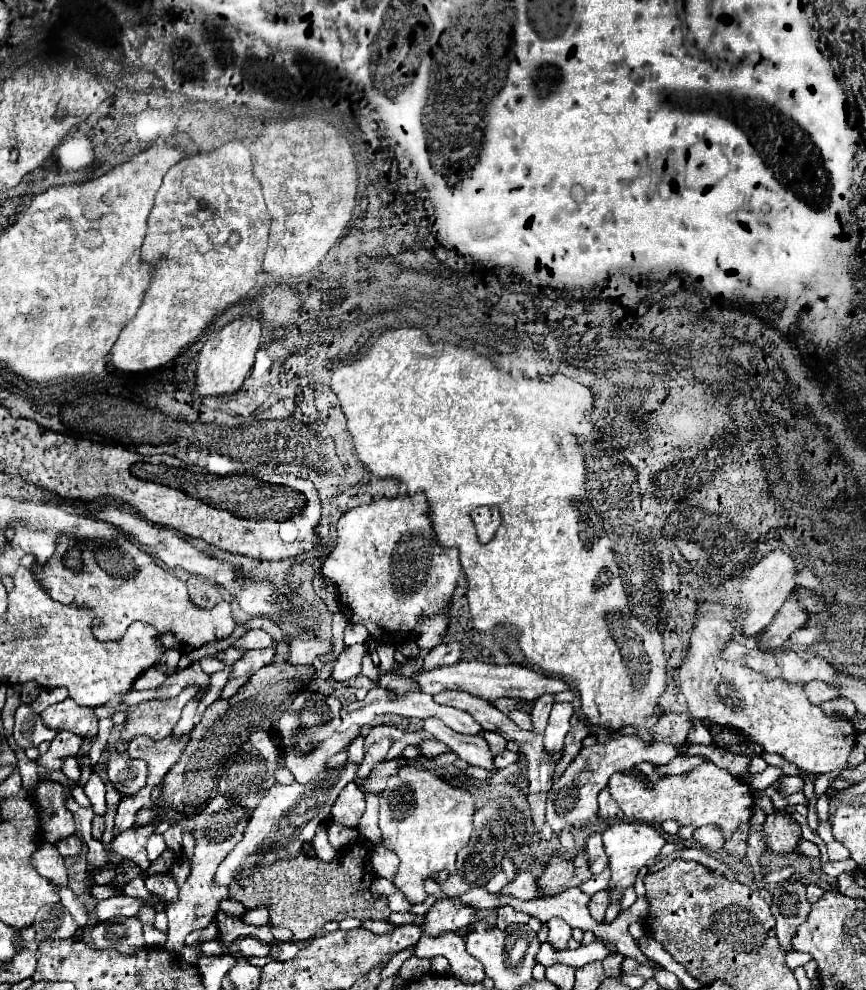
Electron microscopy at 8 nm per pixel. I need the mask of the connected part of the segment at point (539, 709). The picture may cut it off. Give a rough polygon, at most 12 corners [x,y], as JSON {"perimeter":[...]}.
{"perimeter":[[551,693],[533,705],[533,731],[543,733],[555,699]]}

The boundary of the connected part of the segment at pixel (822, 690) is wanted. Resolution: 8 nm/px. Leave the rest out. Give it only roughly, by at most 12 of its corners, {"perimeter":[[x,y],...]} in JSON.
{"perimeter":[[811,681],[805,685],[813,705],[839,697],[839,687]]}

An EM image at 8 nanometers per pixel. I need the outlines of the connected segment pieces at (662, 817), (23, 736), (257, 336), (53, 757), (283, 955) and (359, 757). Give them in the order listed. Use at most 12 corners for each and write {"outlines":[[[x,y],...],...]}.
{"outlines":[[[715,763],[659,783],[615,773],[625,819],[715,823],[729,839],[753,791]],[[29,705],[15,713],[13,737],[23,749],[51,741],[47,727]],[[261,323],[215,329],[197,361],[197,391],[239,391],[261,345]],[[61,731],[45,755],[37,759],[43,767],[59,769],[63,757],[77,755],[81,737]],[[278,942],[271,945],[269,957],[291,961],[299,943]],[[357,737],[347,749],[349,761],[362,763],[365,754],[363,737]]]}

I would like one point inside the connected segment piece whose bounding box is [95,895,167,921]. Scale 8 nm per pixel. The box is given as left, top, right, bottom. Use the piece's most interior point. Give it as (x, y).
(122, 905)

